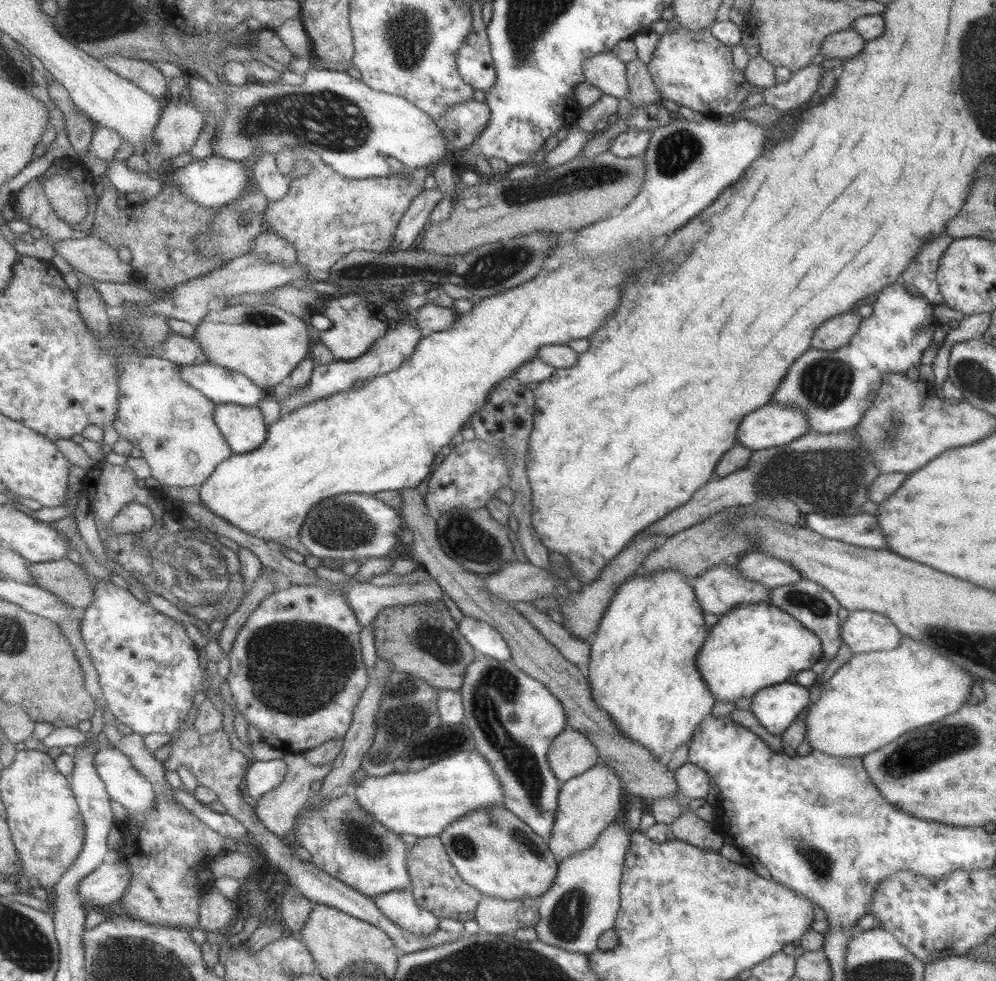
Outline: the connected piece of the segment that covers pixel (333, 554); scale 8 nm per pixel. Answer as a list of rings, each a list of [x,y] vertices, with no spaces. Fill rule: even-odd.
[[[353,492],[327,498],[314,506],[302,528],[301,540],[319,559],[345,559],[349,562],[362,556],[368,559],[384,557],[401,543],[397,530],[404,530],[404,525],[399,509],[385,504],[373,494]]]

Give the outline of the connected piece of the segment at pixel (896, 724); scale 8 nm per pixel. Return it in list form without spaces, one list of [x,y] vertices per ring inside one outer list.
[[[903,636],[893,650],[874,650],[869,653],[853,654],[849,659],[849,662],[843,664],[839,669],[835,671],[833,676],[827,680],[827,686],[823,686],[817,700],[813,704],[809,704],[807,707],[807,713],[805,714],[805,738],[804,740],[809,743],[810,749],[830,754],[837,757],[865,757],[866,754],[881,748],[882,746],[889,744],[889,742],[900,738],[901,734],[908,732],[909,730],[916,730],[919,726],[925,726],[929,722],[937,722],[941,720],[943,716],[949,716],[949,714],[955,714],[956,710],[961,704],[966,704],[970,699],[971,686],[977,681],[969,672],[953,666],[949,660],[937,656],[935,652],[931,652],[929,648],[923,646],[919,642],[915,642],[908,636]]]

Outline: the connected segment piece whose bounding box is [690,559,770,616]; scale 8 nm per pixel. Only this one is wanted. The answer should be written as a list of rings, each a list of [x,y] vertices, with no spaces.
[[[726,560],[691,580],[695,600],[704,613],[722,616],[741,603],[765,601],[770,604],[770,588],[745,580],[734,569],[735,560]]]

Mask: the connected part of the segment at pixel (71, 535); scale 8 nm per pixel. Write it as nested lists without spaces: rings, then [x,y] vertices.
[[[73,514],[55,520],[52,527],[65,534],[65,536],[71,540],[71,544],[69,545],[75,546],[76,550],[81,551],[81,560],[83,562],[77,563],[73,562],[69,558],[63,558],[56,561],[31,563],[28,567],[31,571],[32,577],[34,578],[34,584],[52,592],[67,606],[86,609],[93,602],[96,584],[101,581],[110,582],[109,574],[111,571],[107,570],[103,565],[97,562],[86,544],[81,540],[81,536],[76,529],[76,520]]]

